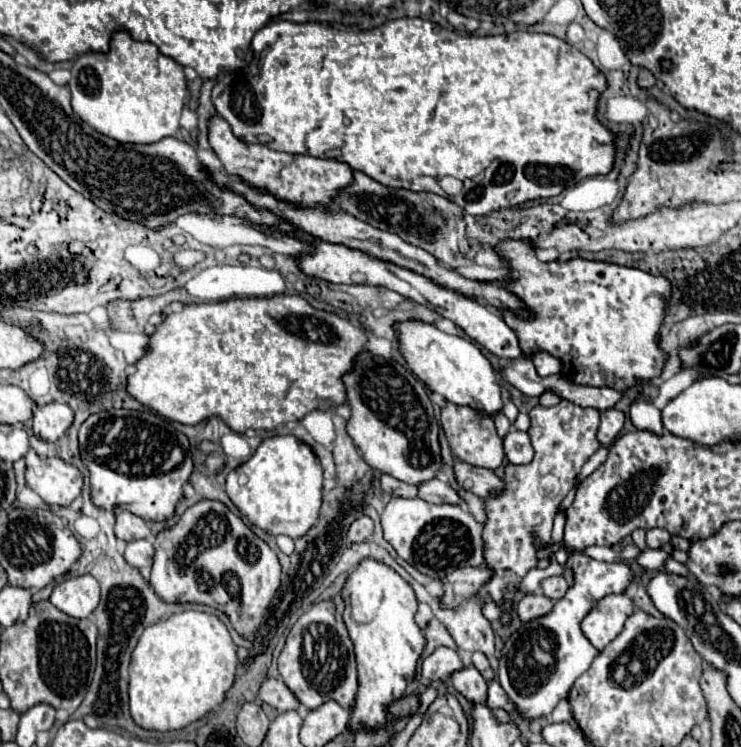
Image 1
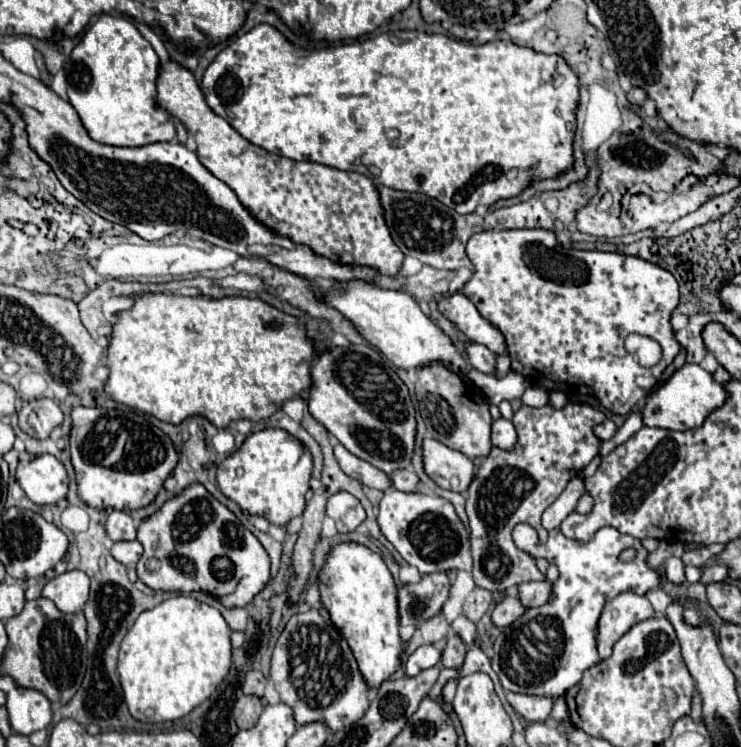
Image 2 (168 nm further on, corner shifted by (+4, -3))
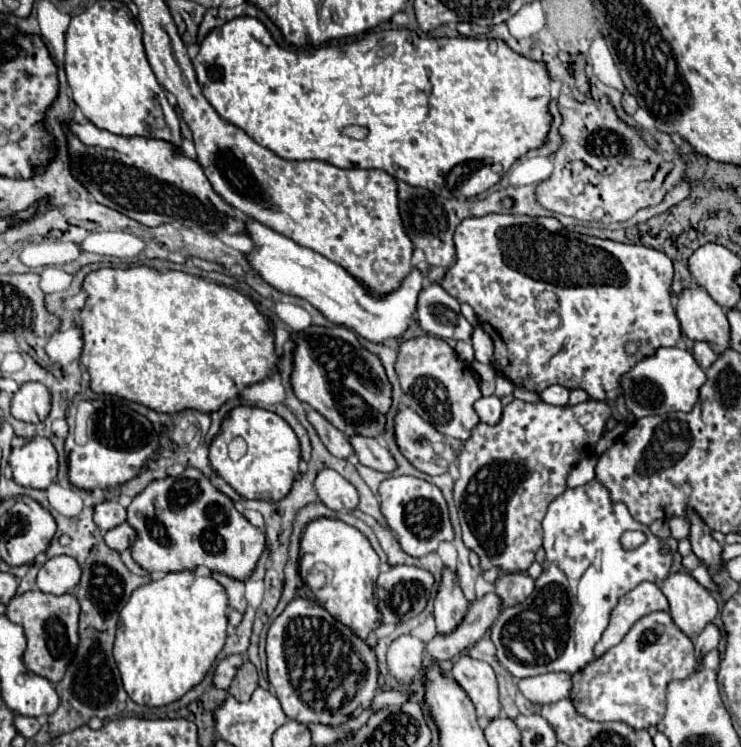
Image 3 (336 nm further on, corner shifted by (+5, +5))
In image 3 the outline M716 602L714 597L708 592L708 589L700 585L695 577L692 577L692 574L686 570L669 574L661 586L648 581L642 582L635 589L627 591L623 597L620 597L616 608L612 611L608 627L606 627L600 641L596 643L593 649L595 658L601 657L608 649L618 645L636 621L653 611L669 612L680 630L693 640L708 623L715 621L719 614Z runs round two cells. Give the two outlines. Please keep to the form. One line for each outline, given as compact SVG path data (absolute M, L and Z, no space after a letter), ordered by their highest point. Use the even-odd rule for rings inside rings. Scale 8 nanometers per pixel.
M686 570L669 574L661 591L668 599L672 619L692 640L719 614L717 601Z
M646 581L632 591L627 591L620 597L612 611L608 627L593 649L595 658L601 657L608 649L618 645L636 621L653 611L669 612L668 599L662 593L661 586Z

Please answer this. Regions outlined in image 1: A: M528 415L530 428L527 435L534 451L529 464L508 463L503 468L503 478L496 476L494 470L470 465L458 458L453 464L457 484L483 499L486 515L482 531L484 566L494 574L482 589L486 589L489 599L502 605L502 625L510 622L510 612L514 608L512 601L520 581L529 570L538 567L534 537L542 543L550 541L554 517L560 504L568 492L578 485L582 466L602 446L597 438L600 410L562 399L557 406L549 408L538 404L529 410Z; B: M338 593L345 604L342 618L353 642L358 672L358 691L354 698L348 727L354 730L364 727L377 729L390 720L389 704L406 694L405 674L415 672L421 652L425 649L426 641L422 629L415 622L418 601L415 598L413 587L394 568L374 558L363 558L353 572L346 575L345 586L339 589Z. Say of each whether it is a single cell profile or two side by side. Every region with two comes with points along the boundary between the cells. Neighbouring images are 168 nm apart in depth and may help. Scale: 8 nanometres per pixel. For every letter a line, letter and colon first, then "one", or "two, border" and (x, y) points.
A: two, border (501, 478), (502, 487), (500, 490), (491, 493), (483, 499)
B: one

